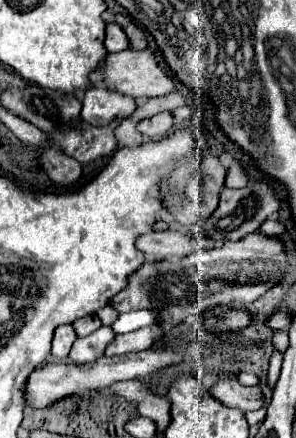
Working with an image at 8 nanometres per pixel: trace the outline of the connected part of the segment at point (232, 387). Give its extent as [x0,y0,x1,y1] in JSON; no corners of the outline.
[208,375,264,413]

